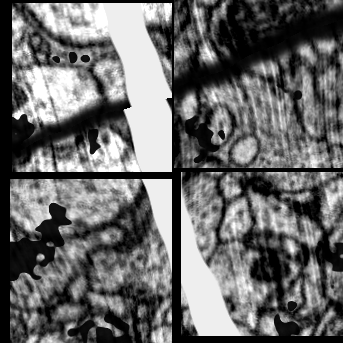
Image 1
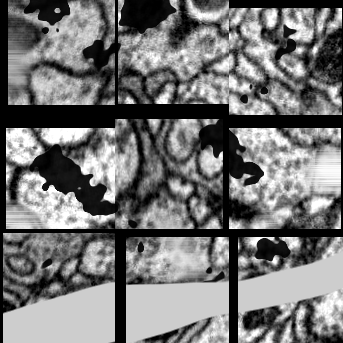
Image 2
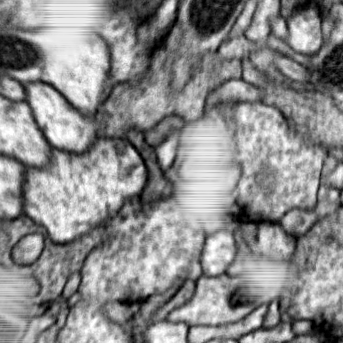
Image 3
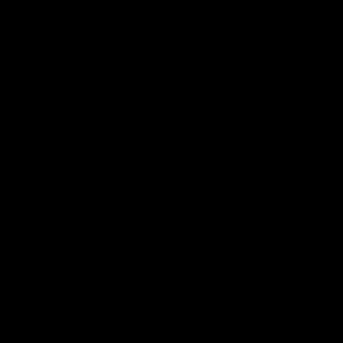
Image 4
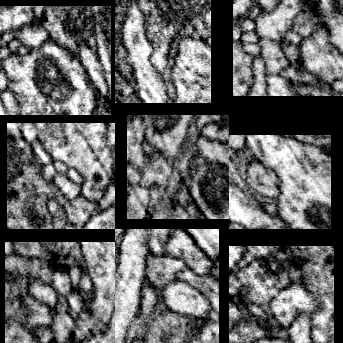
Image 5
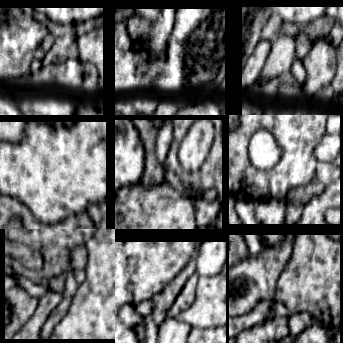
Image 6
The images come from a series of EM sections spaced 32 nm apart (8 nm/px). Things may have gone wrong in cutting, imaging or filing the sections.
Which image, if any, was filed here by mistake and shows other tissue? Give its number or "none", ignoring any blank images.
5

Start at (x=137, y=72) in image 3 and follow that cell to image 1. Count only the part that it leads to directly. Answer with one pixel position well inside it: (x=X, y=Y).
(x=118, y=81)

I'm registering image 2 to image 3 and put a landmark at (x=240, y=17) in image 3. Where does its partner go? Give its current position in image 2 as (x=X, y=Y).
(x=234, y=15)

